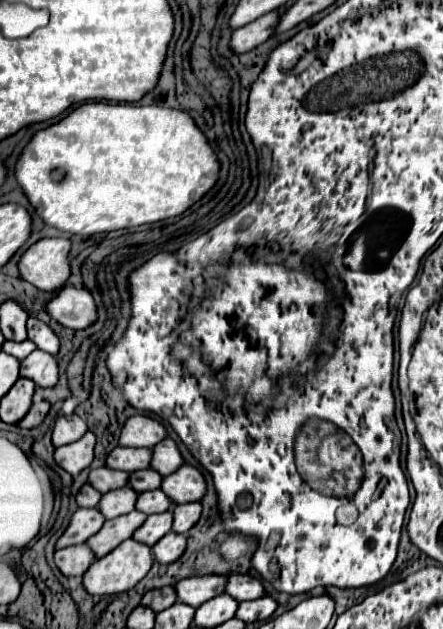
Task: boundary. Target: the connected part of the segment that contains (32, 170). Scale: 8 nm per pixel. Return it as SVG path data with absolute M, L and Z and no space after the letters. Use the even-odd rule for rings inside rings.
M95 101L95 103L85 103L81 107L77 107L75 111L71 111L65 119L61 119L59 123L35 133L35 137L29 141L29 145L25 147L23 155L17 161L17 181L21 185L21 189L25 191L25 195L29 197L31 205L35 207L37 215L51 227L57 227L59 231L65 233L73 233L73 235L81 235L81 237L91 237L95 233L107 233L107 231L117 231L117 229L129 229L129 227L139 227L139 225L147 225L147 223L157 223L169 217L177 217L181 213L185 213L193 203L197 203L201 197L205 197L213 185L219 179L219 171L221 171L221 163L213 151L213 147L209 145L207 137L203 135L203 131L195 125L193 117L187 111L181 109L169 109L169 107L157 107L157 105L149 105L149 107L139 107L139 105L115 105L115 103L103 103L103 101ZM51 173L63 173L61 181L55 181Z

